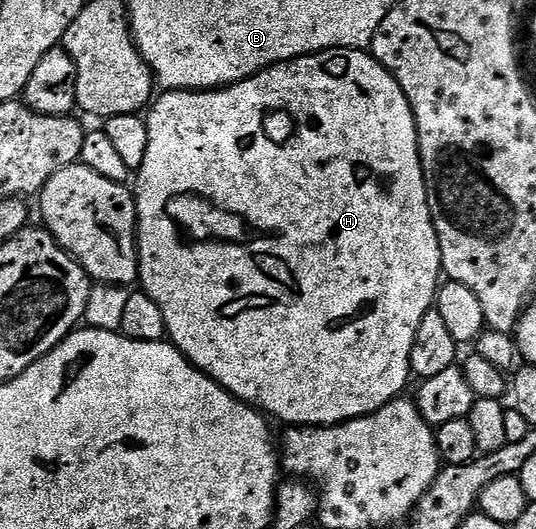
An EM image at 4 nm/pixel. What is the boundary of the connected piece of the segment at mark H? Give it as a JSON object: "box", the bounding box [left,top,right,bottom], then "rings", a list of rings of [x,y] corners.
{"box":[135,49,443,427],"rings":[[[329,49],[326,53],[312,53],[306,57],[297,57],[294,61],[280,61],[278,65],[272,65],[262,73],[255,74],[254,77],[248,77],[234,85],[226,85],[224,89],[165,91],[148,106],[145,122],[147,123],[147,156],[143,159],[143,167],[136,170],[135,173],[135,181],[137,177],[137,185],[135,184],[137,276],[140,288],[144,293],[151,299],[155,299],[155,303],[159,303],[163,311],[165,331],[173,346],[199,371],[203,371],[212,381],[222,385],[231,396],[247,402],[270,418],[278,417],[279,420],[286,421],[284,424],[289,427],[342,425],[344,421],[353,421],[356,417],[374,413],[379,411],[379,407],[398,400],[404,394],[401,392],[404,391],[405,384],[411,381],[409,364],[411,363],[411,347],[415,343],[415,331],[419,331],[419,323],[423,323],[423,315],[427,315],[427,311],[434,308],[443,270],[441,268],[441,244],[429,210],[413,109],[407,103],[399,83],[375,60],[372,52],[363,49]]]}

